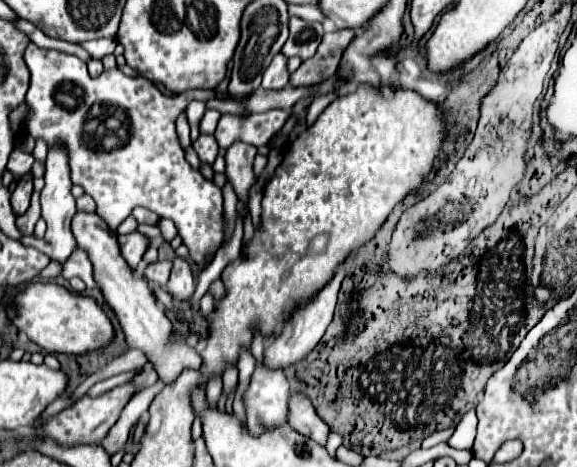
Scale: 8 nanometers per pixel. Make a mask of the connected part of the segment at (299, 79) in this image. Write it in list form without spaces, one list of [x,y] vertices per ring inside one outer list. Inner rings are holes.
[[[336,30],[324,34],[320,48],[308,60],[304,60],[290,76],[290,86],[316,86],[328,78],[332,78],[340,66],[342,52],[350,44],[354,30]]]

